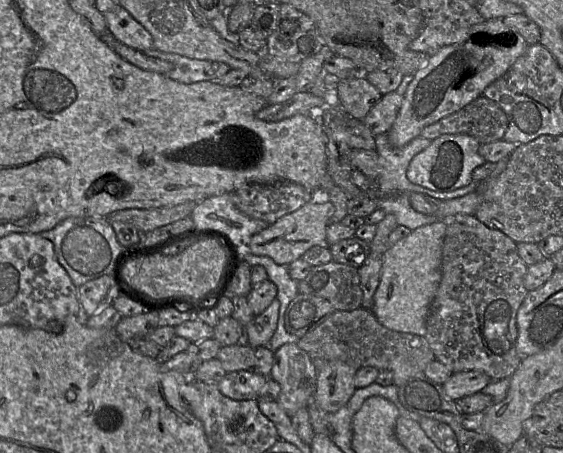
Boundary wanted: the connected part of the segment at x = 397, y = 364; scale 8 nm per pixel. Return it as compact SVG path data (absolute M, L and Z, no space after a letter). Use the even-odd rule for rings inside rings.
M365 308L335 310L299 338L297 345L310 357L317 372L334 360L345 362L357 370L371 366L380 371L391 371L393 384L398 387L423 373L426 366L435 359L435 354L424 336L390 330L379 323L371 310Z

